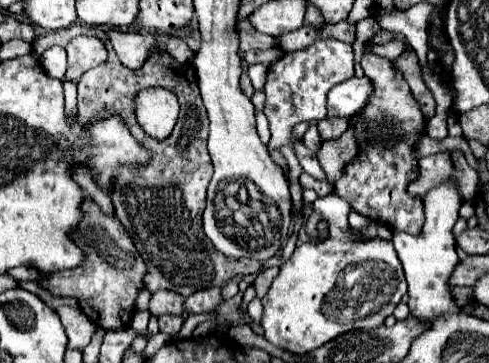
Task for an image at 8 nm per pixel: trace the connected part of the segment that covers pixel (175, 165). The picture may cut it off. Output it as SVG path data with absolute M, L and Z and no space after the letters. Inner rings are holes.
M75 24L75 26L69 26L67 30L57 30L47 36L41 36L33 44L33 50L35 54L43 54L49 46L66 47L79 34L99 36L109 50L107 62L97 66L95 70L89 70L79 80L77 118L81 126L87 128L93 120L107 118L111 114L121 116L121 120L125 120L133 138L151 152L149 164L137 168L137 178L143 178L145 182L129 182L129 176L113 176L113 184L111 184L113 188L109 192L109 198L115 208L115 218L129 232L133 246L145 260L145 266L147 266L145 288L149 288L151 292L173 290L181 296L191 296L193 292L203 290L203 288L223 286L223 282L235 276L257 274L263 262L229 260L227 256L221 256L221 252L217 252L213 244L209 244L209 238L203 232L201 216L205 210L207 186L213 176L213 164L207 152L207 110L201 102L193 66L175 62L167 52L153 52L149 60L143 64L143 68L129 70L119 62L113 46L109 44L107 34L103 30L87 28L83 24L79 26ZM149 86L161 86L161 88L171 90L177 96L179 106L181 106L179 120L171 136L163 142L147 136L133 116L135 94Z

